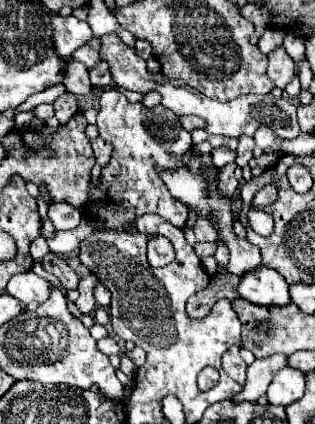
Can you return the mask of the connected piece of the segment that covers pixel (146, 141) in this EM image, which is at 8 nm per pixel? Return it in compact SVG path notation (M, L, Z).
M108 88L100 94L98 110L98 130L100 138L114 146L110 162L102 168L100 182L92 182L88 190L86 214L96 218L106 226L106 230L128 230L136 232L134 218L142 214L158 214L174 226L184 226L188 218L188 206L174 198L156 168L176 170L184 166L182 158L192 148L192 136L182 128L180 120L172 110L164 106L146 108L144 104L130 104L118 88Z

